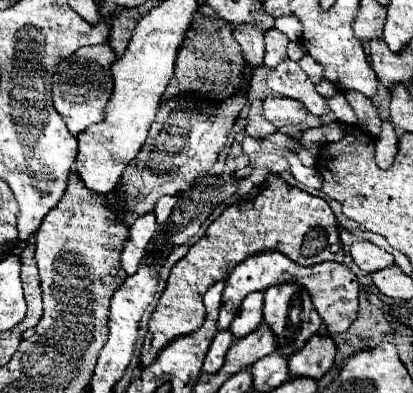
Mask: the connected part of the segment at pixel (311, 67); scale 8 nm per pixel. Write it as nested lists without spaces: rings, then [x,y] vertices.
[[[309,54],[301,58],[299,66],[301,66],[301,68],[307,72],[307,76],[309,76],[309,78],[311,78],[315,84],[323,80],[323,70],[321,70],[321,64],[319,64],[319,62],[315,62],[313,58],[309,58]]]

